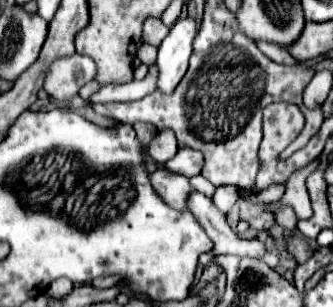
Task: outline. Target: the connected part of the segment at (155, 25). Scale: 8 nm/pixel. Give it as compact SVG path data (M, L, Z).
M148 18L148 20L144 22L144 34L142 34L142 38L144 38L146 44L158 46L158 44L162 42L162 38L168 34L168 30L170 30L170 28L164 26L162 20L158 20L158 18Z

